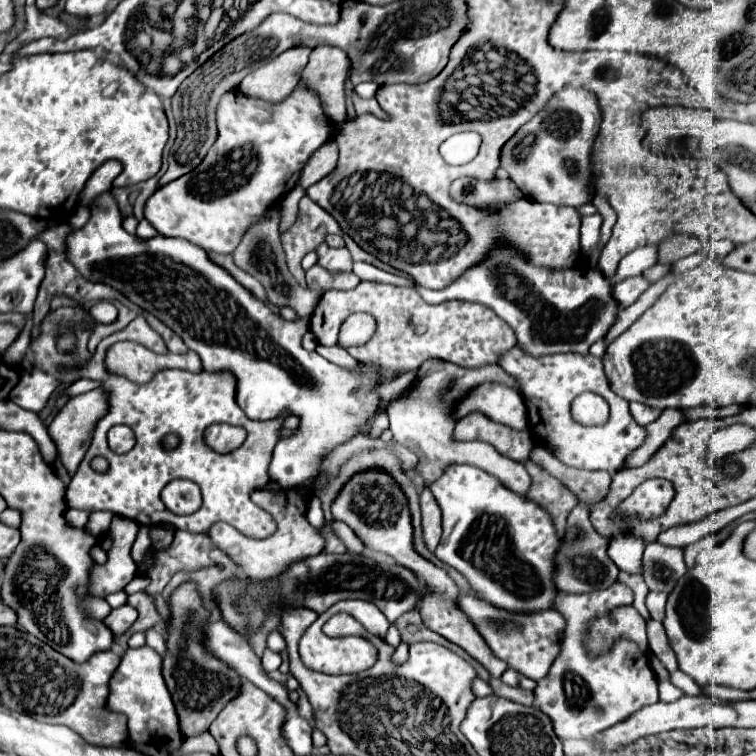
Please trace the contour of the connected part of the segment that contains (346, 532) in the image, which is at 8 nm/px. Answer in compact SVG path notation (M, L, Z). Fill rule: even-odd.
M333 521L333 523L329 523L329 527L335 531L335 535L349 547L349 551L353 553L363 553L363 543L353 535L353 531L347 527L347 525L343 525L341 521Z

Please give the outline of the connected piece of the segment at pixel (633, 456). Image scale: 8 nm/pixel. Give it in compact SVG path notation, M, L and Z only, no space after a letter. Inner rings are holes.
M667 409L663 411L653 423L645 427L645 441L639 448L633 451L624 463L626 467L639 467L645 464L649 457L665 443L665 439L671 435L671 431L683 423L683 413L677 409Z

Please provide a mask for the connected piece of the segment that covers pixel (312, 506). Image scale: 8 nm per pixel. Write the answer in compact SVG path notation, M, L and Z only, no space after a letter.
M311 497L309 503L307 503L307 519L317 529L323 529L327 525L327 521L323 517L323 511L321 511L321 501L317 497Z

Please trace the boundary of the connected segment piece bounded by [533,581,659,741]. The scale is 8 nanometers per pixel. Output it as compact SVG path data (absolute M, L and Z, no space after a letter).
M615 581L611 587L593 593L575 595L559 591L555 595L553 609L563 615L565 631L561 635L561 651L555 657L549 673L537 681L537 687L533 691L533 705L551 719L553 731L561 741L589 739L595 733L615 725L617 721L623 721L633 711L659 701L657 681L649 667L649 657L647 653L639 651L635 643L617 641L611 651L599 659L587 657L585 649L581 647L581 633L591 619L619 605L631 605L633 597L633 591L621 581Z

